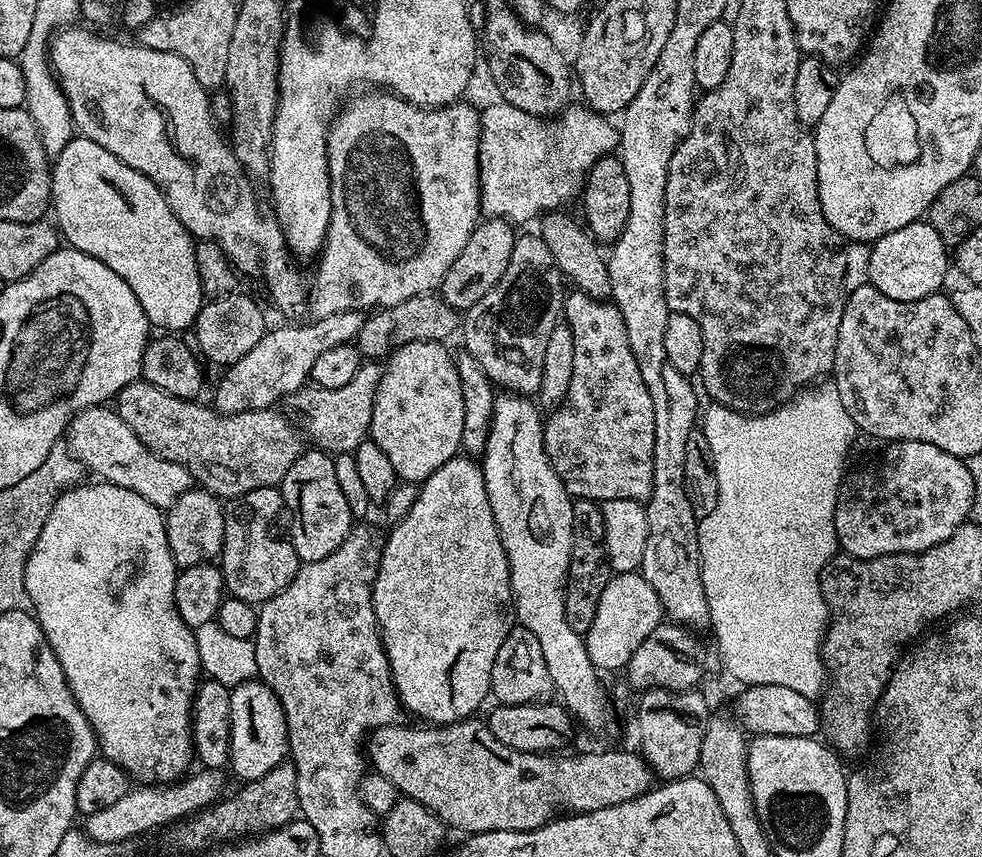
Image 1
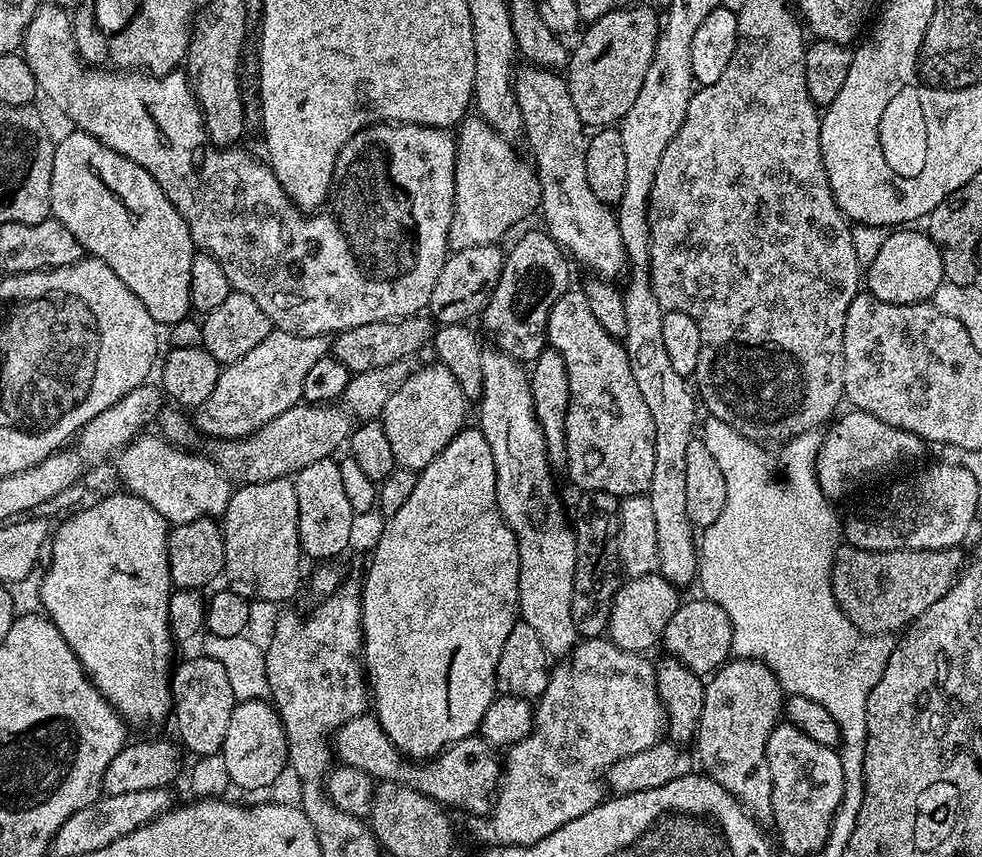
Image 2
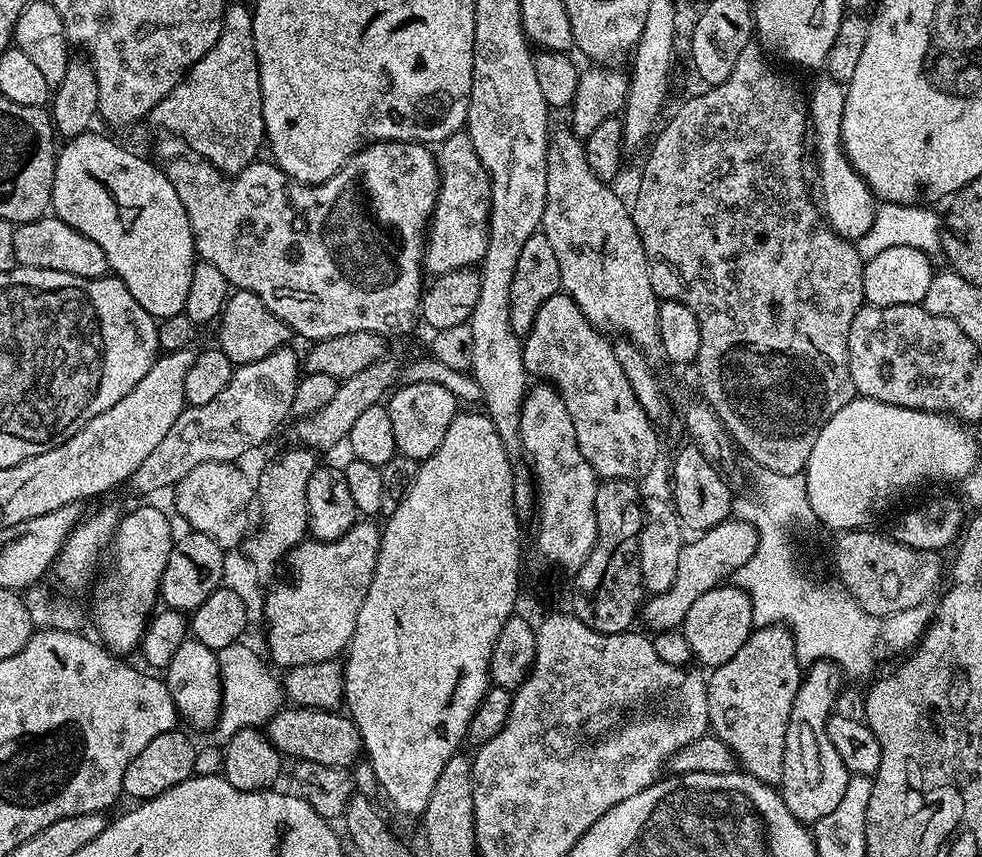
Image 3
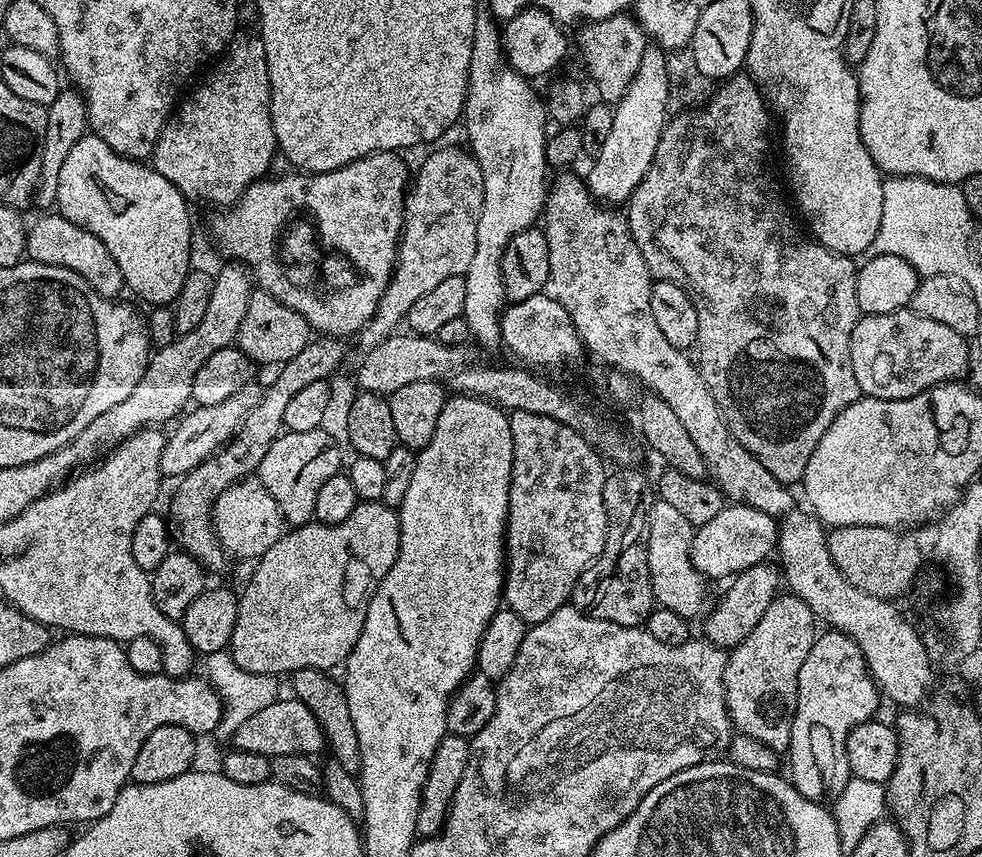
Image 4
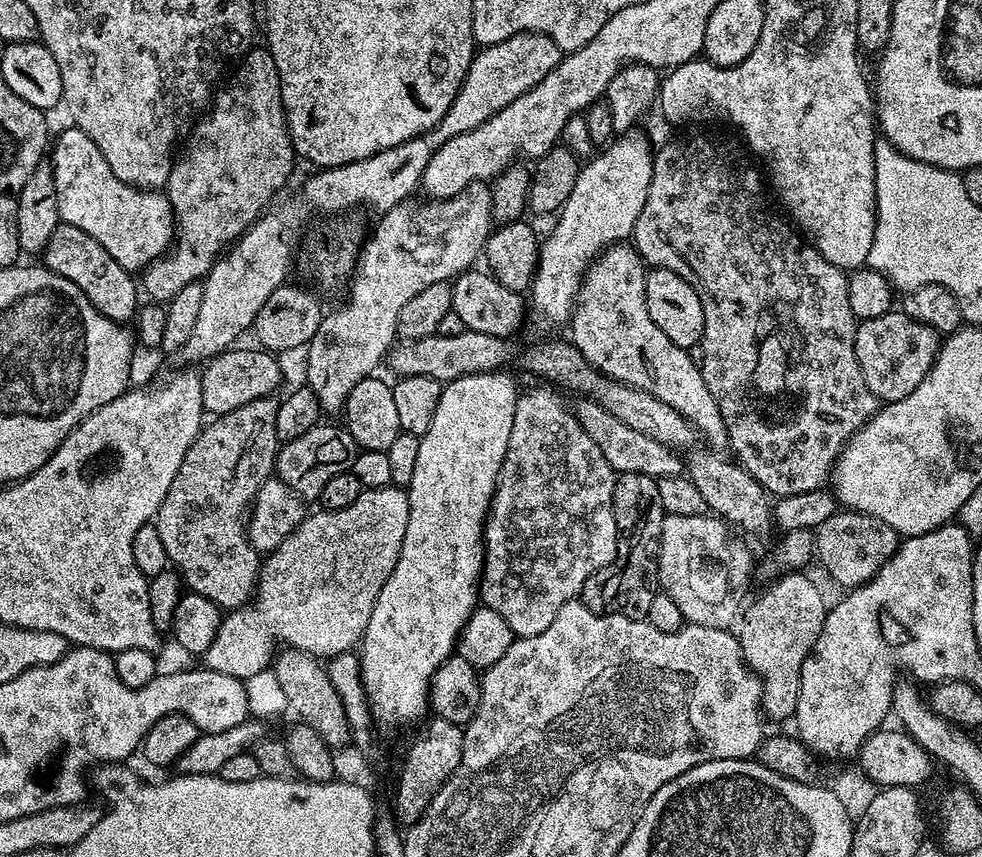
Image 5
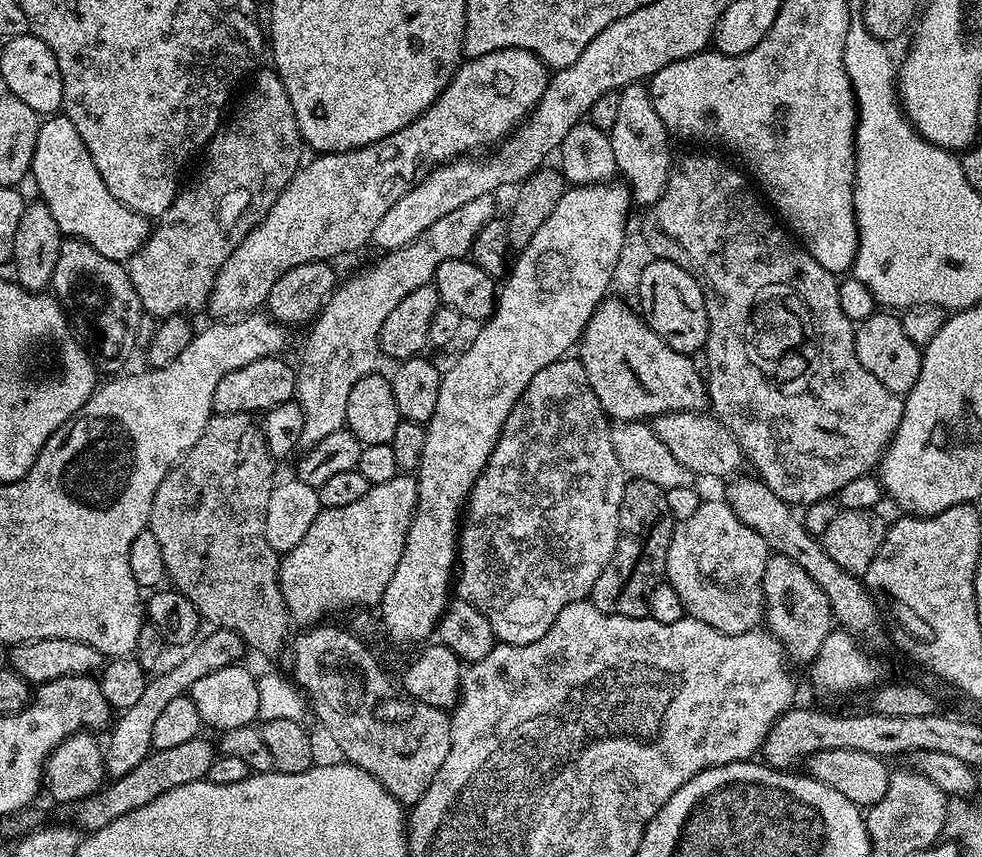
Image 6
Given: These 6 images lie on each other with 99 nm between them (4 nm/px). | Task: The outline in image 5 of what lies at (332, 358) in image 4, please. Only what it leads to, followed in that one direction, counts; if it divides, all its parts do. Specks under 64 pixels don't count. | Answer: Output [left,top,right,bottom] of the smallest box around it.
[154,396,278,610]

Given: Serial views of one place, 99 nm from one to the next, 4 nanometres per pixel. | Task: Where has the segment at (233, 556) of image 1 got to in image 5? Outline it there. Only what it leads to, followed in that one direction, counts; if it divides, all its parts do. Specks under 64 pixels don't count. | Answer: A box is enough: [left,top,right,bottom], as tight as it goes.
[275,423,357,502]

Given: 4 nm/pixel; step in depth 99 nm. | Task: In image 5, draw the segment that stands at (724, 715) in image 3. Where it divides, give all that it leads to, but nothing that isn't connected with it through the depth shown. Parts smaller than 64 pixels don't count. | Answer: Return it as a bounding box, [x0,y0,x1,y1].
[738,572,826,721]

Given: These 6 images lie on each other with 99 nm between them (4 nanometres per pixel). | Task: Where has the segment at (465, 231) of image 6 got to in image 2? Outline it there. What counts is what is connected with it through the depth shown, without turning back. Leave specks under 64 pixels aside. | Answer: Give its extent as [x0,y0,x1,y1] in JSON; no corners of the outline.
[448,114,540,252]

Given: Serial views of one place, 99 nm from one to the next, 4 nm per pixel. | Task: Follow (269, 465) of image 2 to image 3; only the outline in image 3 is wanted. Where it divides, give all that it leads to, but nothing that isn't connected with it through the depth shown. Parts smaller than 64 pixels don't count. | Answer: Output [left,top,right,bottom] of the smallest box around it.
[295,358,398,450]

